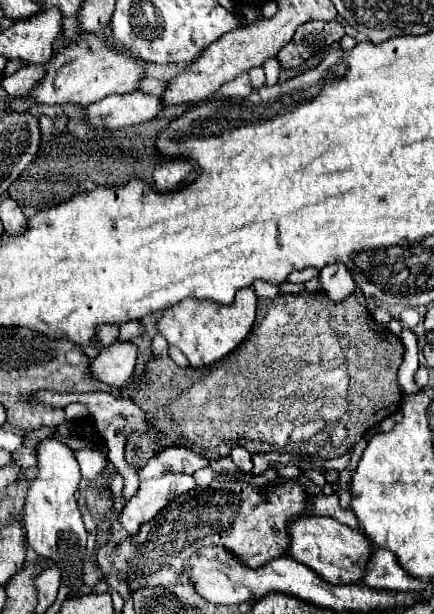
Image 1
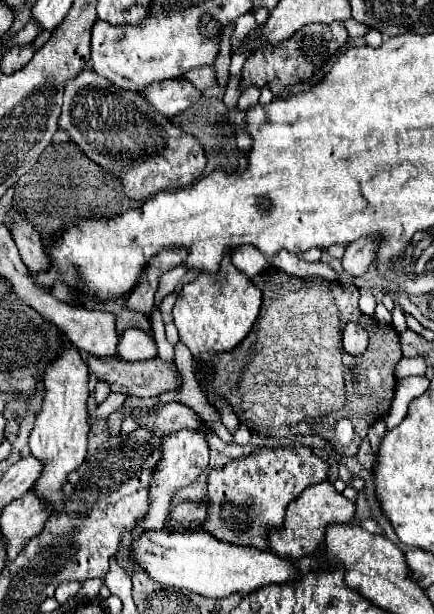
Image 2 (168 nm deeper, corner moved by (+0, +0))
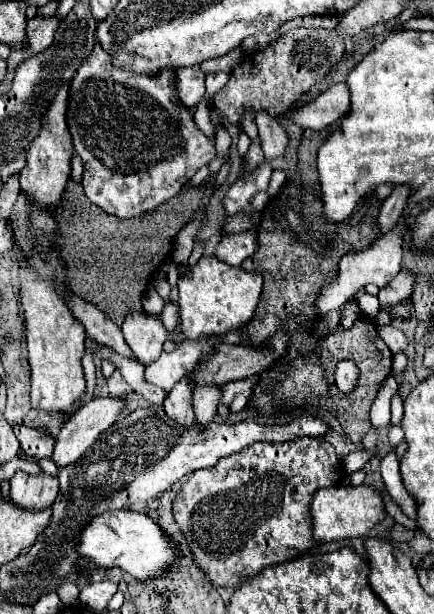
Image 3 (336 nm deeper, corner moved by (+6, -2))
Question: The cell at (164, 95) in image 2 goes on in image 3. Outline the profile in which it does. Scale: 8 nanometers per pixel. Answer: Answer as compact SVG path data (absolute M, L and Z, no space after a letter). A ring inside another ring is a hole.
M199 65L177 69L177 91L179 101L189 109L201 101L205 93L205 73L199 69Z

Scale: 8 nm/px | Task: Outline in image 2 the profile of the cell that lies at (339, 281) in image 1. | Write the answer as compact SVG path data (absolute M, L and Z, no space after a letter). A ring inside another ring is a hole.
M359 239L359 241L351 243L345 249L345 255L341 259L343 273L361 277L369 269L373 257L375 257L375 241L373 239Z

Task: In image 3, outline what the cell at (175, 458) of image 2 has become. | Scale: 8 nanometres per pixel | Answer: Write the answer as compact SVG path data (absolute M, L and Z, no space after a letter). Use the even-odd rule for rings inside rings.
M183 377L165 399L165 413L185 429L189 429L195 421L195 413L191 411L191 395L193 395L193 383L189 377Z

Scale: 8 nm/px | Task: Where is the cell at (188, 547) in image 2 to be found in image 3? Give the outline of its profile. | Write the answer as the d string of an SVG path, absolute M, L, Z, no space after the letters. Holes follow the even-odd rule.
M109 511L107 515L99 515L91 519L79 533L77 551L81 557L89 559L97 567L119 567L121 571L145 581L161 575L167 565L179 557L177 547L163 535L161 527L155 525L145 513L137 511Z

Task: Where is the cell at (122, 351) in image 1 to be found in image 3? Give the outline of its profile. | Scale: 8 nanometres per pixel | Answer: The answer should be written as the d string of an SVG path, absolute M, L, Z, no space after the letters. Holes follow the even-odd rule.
M131 313L123 321L123 335L127 345L133 349L139 363L149 365L159 359L163 343L173 337L175 331L169 331L159 315L149 313Z

